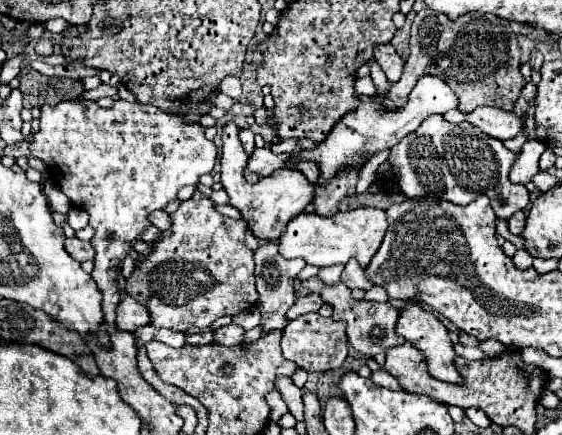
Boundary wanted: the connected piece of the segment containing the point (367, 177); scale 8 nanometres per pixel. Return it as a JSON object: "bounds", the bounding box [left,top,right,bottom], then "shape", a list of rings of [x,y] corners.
{"bounds":[356,152,388,194],"shape":[[[380,152],[380,154],[376,154],[366,166],[360,168],[360,172],[358,172],[358,186],[356,186],[356,192],[358,192],[358,194],[362,194],[362,192],[368,190],[368,186],[376,180],[376,168],[378,168],[382,162],[386,162],[386,160],[388,160],[388,152]]]}

